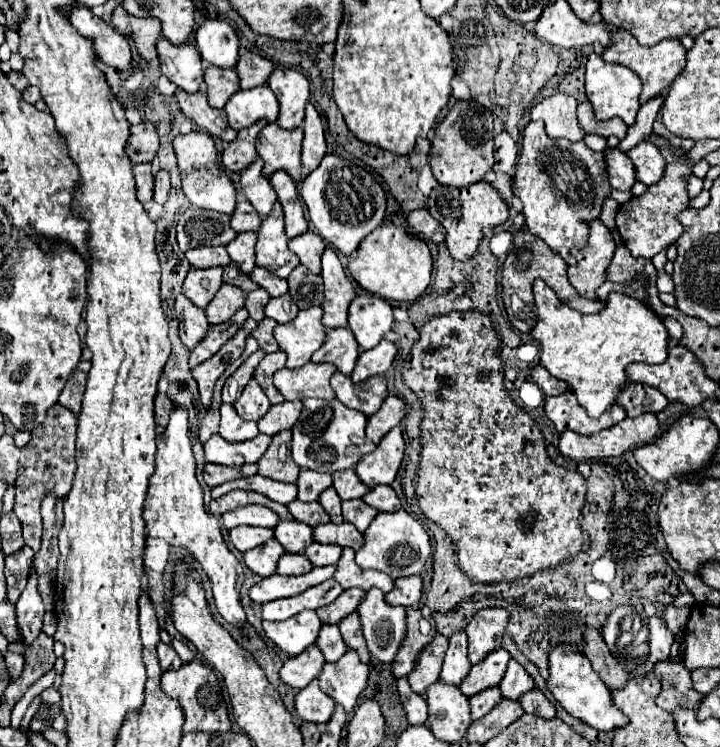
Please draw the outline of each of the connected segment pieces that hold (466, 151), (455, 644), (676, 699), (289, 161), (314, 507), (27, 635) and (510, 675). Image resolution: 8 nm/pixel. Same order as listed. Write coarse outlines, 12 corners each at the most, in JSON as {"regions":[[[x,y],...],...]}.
{"regions":[[[457,101],[435,129],[435,179],[467,187],[493,171],[493,117]],[[467,635],[449,639],[441,681],[459,685],[469,673]],[[683,661],[657,663],[661,683],[655,701],[669,713],[697,711],[703,695],[693,691]],[[269,123],[257,137],[263,175],[301,179],[303,129]],[[291,501],[291,515],[309,527],[329,523],[321,503]],[[31,569],[17,601],[17,623],[25,645],[41,633],[45,603]],[[511,659],[499,689],[507,699],[519,699],[535,689],[531,675]]]}

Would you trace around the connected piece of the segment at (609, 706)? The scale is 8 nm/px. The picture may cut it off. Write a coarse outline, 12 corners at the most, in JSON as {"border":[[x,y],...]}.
{"border":[[571,645],[549,653],[549,691],[599,731],[625,727],[609,687]]}

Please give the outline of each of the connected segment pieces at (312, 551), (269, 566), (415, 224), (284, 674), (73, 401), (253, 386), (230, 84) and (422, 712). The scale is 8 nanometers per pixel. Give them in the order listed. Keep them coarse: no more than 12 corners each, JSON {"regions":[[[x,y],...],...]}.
{"regions":[[[311,543],[305,549],[313,565],[337,565],[341,547]],[[277,539],[243,553],[255,575],[271,577],[285,549]],[[427,209],[411,211],[407,223],[415,233],[443,243],[445,231]],[[317,645],[289,657],[281,681],[303,689],[321,675]],[[75,369],[59,403],[77,417],[81,411],[87,373]],[[255,379],[235,401],[237,413],[259,421],[271,403]],[[209,65],[205,85],[209,103],[223,109],[239,91],[235,69]],[[407,679],[397,689],[411,725],[427,723],[427,703]]]}

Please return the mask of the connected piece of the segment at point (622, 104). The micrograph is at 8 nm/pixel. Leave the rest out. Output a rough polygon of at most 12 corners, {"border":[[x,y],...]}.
{"border":[[587,59],[585,89],[597,119],[635,123],[641,81],[623,67]]}

